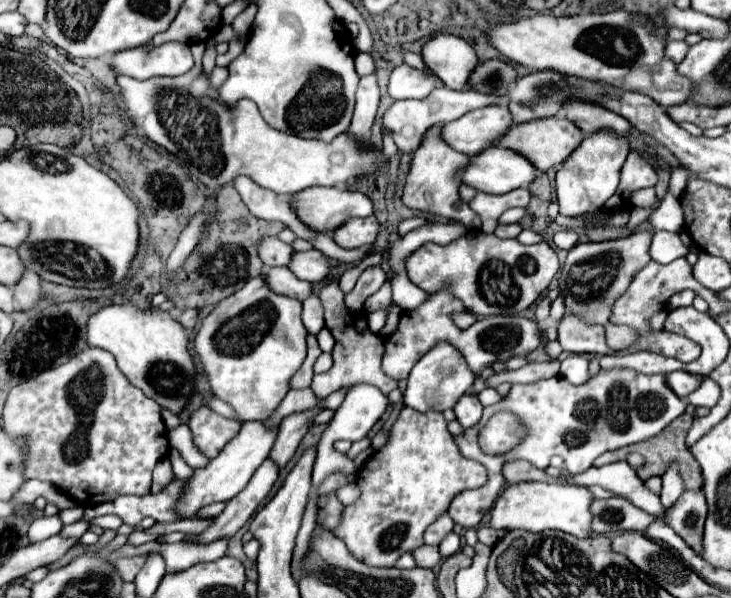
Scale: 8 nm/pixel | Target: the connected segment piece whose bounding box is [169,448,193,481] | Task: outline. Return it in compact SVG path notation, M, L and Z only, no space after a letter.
M171 448L169 451L169 460L172 465L175 479L186 481L193 475L193 469L190 468L181 458L177 449Z

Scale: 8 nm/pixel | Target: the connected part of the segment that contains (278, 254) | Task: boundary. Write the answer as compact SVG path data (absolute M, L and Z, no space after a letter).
M265 236L257 242L257 252L265 266L287 266L287 262L291 260L293 248L285 242L281 242L279 238Z

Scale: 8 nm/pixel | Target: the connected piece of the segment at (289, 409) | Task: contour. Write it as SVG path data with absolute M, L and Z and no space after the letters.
M303 388L303 390L289 390L285 400L279 404L279 408L275 410L275 414L265 420L265 422L281 422L283 416L289 416L293 412L299 412L299 410L307 410L307 408L313 408L313 406L319 406L319 400L315 400L315 394L311 388Z

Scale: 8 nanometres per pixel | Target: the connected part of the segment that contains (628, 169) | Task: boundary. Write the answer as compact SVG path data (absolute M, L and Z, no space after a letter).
M631 152L621 168L621 182L619 182L617 194L625 198L627 194L633 194L635 190L655 186L657 180L659 178L657 178L655 168L639 152Z

